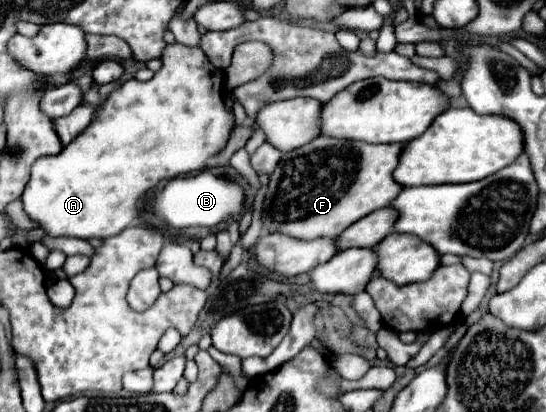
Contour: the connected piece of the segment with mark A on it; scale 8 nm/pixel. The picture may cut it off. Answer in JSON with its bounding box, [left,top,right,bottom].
[21,43,235,239]

